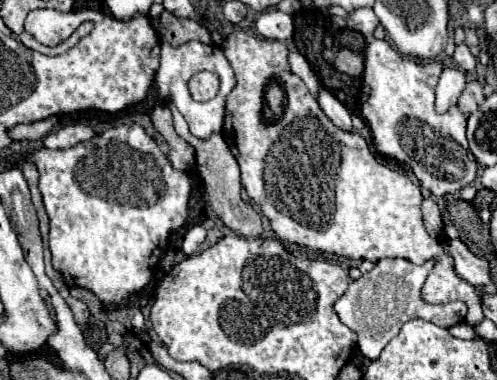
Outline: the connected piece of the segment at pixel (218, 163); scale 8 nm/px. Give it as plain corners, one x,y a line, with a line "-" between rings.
170,105
170,111
174,115
174,129
176,133
186,139
194,149
196,149
196,169
200,173
200,177
204,179
204,187
210,199
212,209
216,211
216,215
224,221
226,227
230,227
236,235
244,235
244,237
260,237
262,233
262,221
260,215
242,201
240,191
242,191
242,181
240,181
240,167
234,159
234,155
230,153
226,141
222,139
220,133
214,133
210,139
198,139
194,135
190,135
186,119

